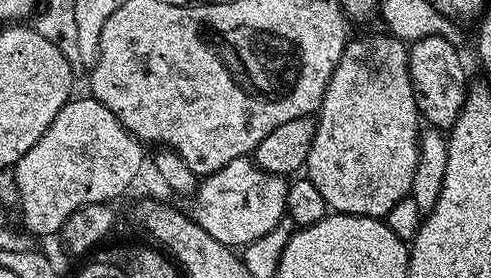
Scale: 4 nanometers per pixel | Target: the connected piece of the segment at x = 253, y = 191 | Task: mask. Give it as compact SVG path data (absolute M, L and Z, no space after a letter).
M241 156L199 183L192 197L194 205L188 208L188 212L201 228L216 238L216 242L241 250L256 242L256 238L268 234L272 226L284 219L287 187L287 177L265 172L253 159Z

